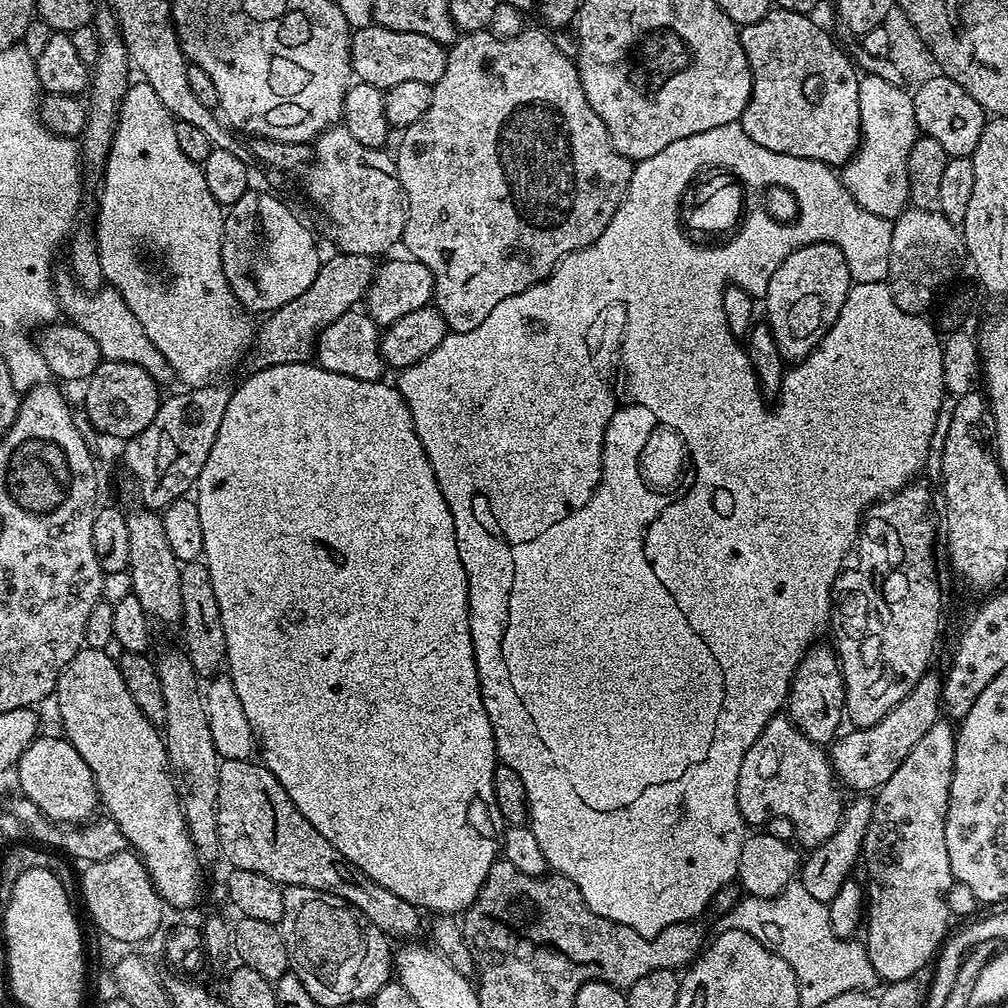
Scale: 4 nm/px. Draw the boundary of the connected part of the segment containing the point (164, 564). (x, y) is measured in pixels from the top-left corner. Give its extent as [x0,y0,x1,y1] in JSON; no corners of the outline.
[126,511,182,624]

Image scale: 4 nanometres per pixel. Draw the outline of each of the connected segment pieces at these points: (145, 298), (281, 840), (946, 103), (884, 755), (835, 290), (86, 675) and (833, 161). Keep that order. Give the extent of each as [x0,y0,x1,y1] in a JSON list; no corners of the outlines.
[[94,83,254,388],[218,759,421,936],[911,74,986,157],[832,672,944,794],[762,241,852,362],[54,647,201,908],[738,7,861,166]]

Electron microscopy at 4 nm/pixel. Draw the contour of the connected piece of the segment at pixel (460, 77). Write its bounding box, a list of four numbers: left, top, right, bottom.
[394,28,634,332]

